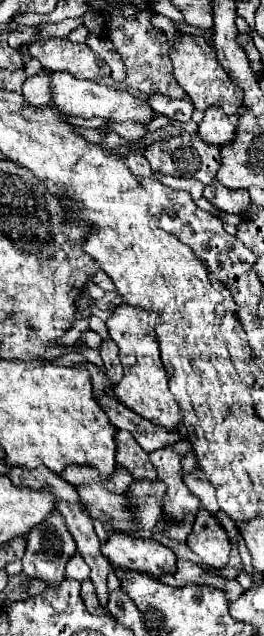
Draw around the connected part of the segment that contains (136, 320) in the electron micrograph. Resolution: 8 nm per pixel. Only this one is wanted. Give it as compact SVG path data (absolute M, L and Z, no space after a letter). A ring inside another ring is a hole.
M127 303L117 305L113 315L107 319L109 337L117 343L123 365L123 379L117 385L113 385L113 391L125 407L135 411L143 419L149 419L151 423L167 429L177 429L177 421L181 421L181 415L177 411L177 403L173 395L169 393L167 373L161 363L161 355L157 347L155 323L157 323L157 315L153 311L145 311L141 307L133 307Z

